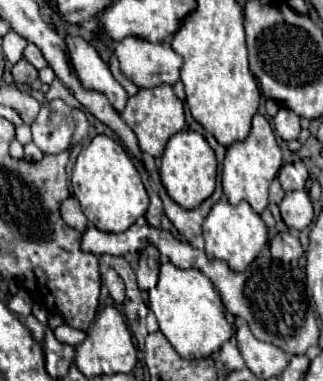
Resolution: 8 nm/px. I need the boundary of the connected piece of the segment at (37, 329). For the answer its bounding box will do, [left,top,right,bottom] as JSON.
[26,314,44,342]

